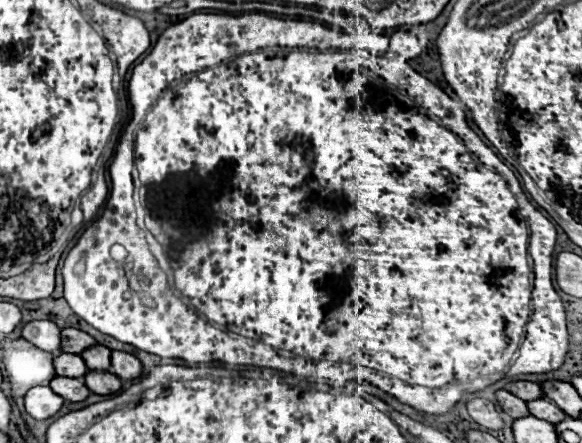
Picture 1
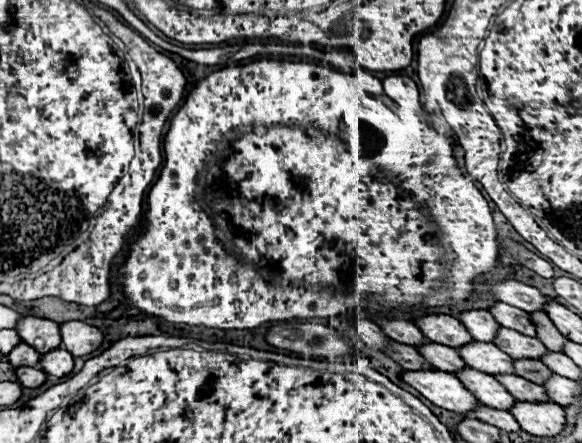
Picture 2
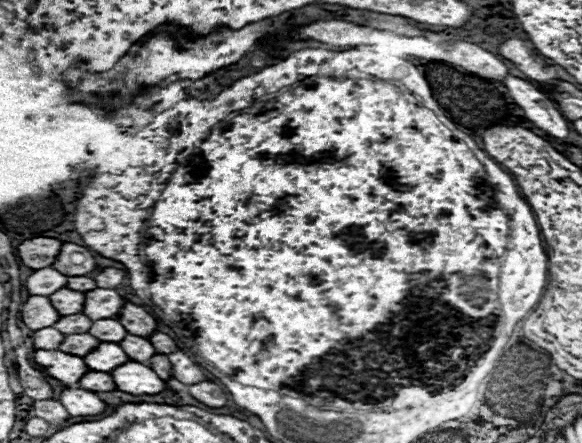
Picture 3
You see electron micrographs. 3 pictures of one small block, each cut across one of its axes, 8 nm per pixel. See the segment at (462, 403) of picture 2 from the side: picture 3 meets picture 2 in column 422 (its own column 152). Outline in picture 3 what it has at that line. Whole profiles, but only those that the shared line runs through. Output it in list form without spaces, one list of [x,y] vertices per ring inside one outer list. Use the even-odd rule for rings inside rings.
[[[134,360],[116,368],[112,372],[112,378],[118,390],[136,394],[136,396],[154,396],[164,390],[164,380],[160,380],[156,372],[152,372],[146,364],[140,364]]]

